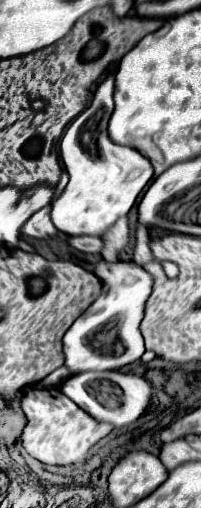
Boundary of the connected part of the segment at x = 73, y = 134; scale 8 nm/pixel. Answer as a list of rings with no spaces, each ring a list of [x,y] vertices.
[[[113,74],[97,88],[89,108],[79,114],[61,140],[61,158],[69,172],[69,184],[59,200],[51,204],[55,228],[69,236],[101,236],[111,224],[125,216],[145,184],[153,178],[151,162],[135,148],[119,146],[107,136],[107,122],[113,112]]]

